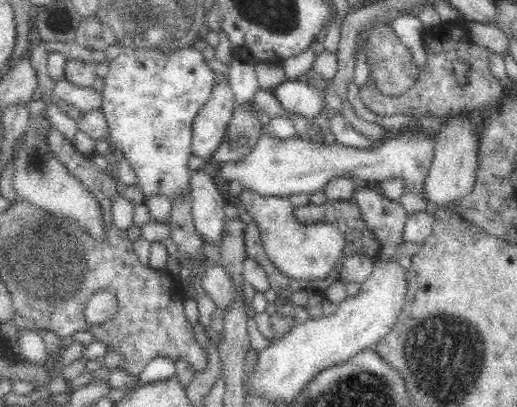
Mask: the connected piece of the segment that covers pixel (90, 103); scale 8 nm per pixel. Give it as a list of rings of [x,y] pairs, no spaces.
[[[65,77],[54,81],[53,94],[72,107],[78,107],[83,113],[98,110],[101,107],[101,92],[91,87],[76,87]]]

